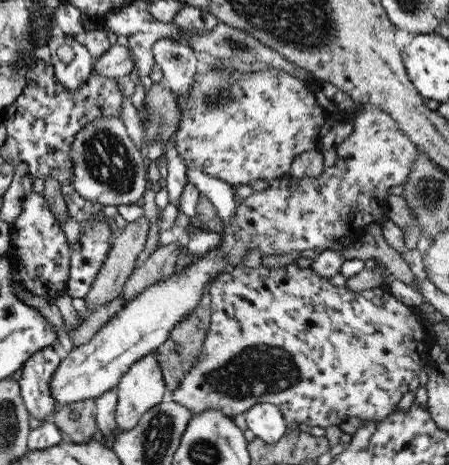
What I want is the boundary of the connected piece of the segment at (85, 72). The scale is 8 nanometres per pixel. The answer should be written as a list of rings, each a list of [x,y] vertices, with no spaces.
[[[64,35],[51,36],[47,45],[50,49],[51,62],[55,77],[63,87],[75,91],[89,79],[95,58],[75,37]]]

